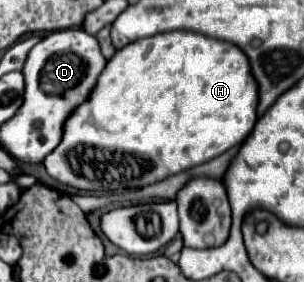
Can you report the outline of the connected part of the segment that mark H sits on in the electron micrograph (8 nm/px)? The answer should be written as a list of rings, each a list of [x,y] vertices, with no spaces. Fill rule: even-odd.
[[[170,31],[170,33],[158,33],[154,37],[146,37],[138,39],[130,45],[126,45],[124,49],[120,49],[106,65],[104,75],[100,75],[100,81],[96,85],[96,89],[92,91],[92,97],[80,105],[80,109],[76,109],[76,113],[72,113],[72,117],[66,121],[66,131],[62,137],[62,143],[44,157],[44,167],[48,171],[50,177],[58,179],[64,185],[70,185],[74,189],[80,191],[94,191],[94,193],[108,193],[108,191],[118,191],[120,189],[134,189],[134,187],[144,187],[156,181],[166,179],[168,175],[176,175],[180,171],[192,169],[196,165],[202,165],[218,155],[222,155],[224,151],[240,145],[248,133],[252,131],[254,123],[256,123],[256,105],[258,105],[258,83],[252,75],[250,69],[250,61],[246,57],[244,51],[240,51],[234,43],[228,41],[220,41],[220,39],[212,39],[194,31]]]

